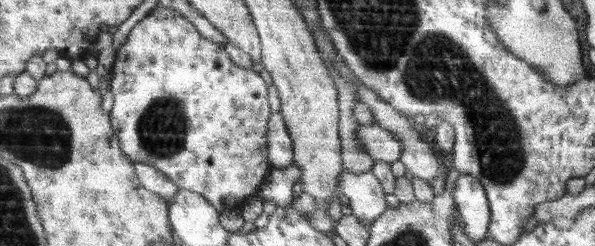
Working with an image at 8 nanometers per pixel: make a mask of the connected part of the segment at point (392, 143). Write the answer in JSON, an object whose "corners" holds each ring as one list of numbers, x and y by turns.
{"corners":[[380,124,361,125,357,136,372,159,393,164,401,160,405,145,403,141]]}

